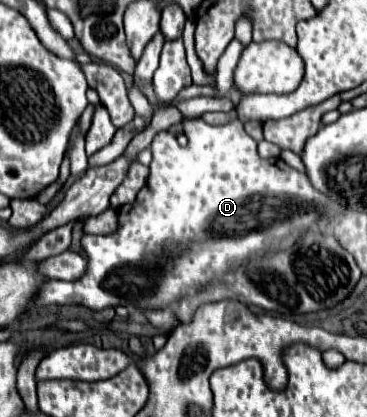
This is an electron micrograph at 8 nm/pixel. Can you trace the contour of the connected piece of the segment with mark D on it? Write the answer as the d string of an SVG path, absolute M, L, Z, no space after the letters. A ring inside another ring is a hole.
M184 119L182 121L184 125L184 133L188 137L188 145L186 147L180 147L176 137L170 133L170 131L160 131L156 133L154 141L152 141L152 163L150 163L150 177L146 181L146 185L140 189L138 197L134 203L128 203L128 205L122 205L118 209L118 227L114 233L108 233L108 235L84 235L80 245L88 257L88 273L84 273L84 277L80 277L80 281L48 281L48 285L44 285L44 289L40 289L40 297L36 297L36 307L44 307L44 305L84 305L84 307L90 307L90 309L106 309L106 307L116 307L116 305L124 305L124 307L138 307L138 309L162 309L162 307L170 307L174 305L182 295L184 291L200 291L202 287L206 287L208 283L212 281L220 281L224 279L224 275L248 261L254 253L266 253L266 251L272 251L272 245L268 245L266 241L280 241L284 237L296 237L300 235L302 231L314 227L314 223L318 223L318 219L322 217L320 213L338 213L342 209L342 205L330 201L326 195L322 195L320 191L316 191L312 187L312 183L308 181L308 177L292 167L288 167L282 159L262 159L256 151L256 141L244 131L244 125L240 119L234 119L226 125L208 125L204 123L202 119Z

